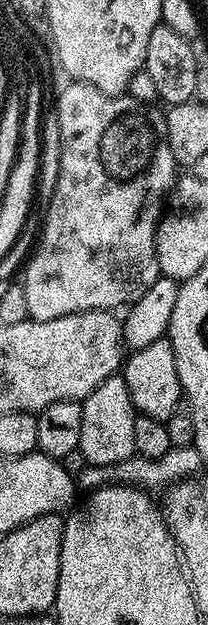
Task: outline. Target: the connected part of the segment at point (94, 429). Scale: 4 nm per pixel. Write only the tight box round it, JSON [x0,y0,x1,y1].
[79,374,137,465]

